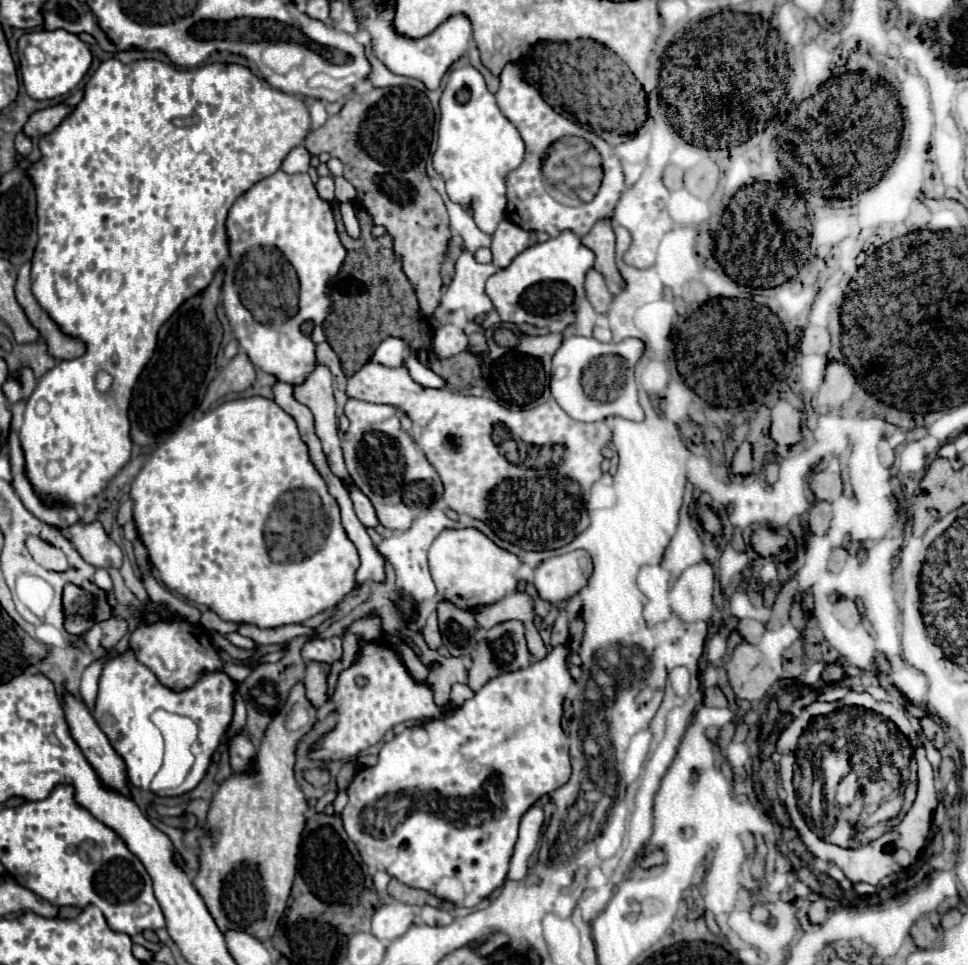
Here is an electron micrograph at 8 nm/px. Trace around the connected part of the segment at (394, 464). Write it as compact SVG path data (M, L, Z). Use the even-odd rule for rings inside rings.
M348 399L344 413L350 419L350 427L342 441L342 449L354 485L372 501L378 521L384 527L406 531L414 517L418 517L418 507L432 501L436 491L438 497L442 495L442 481L436 469L426 461L426 455L418 449L414 439L402 429L398 407Z

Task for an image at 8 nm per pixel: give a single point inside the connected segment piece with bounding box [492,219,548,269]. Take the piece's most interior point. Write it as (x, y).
(508, 240)

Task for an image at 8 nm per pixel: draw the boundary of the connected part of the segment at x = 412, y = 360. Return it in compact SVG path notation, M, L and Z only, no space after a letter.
M410 349L408 357L404 359L404 363L408 365L410 375L424 387L444 387L444 381L432 373L426 365L422 365L422 361L418 361L418 349Z

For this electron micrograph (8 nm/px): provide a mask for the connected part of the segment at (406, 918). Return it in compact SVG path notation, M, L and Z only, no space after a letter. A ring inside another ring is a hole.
M392 901L388 905L382 905L374 917L372 917L372 933L380 941L394 941L410 929L414 923L414 909L406 903Z

